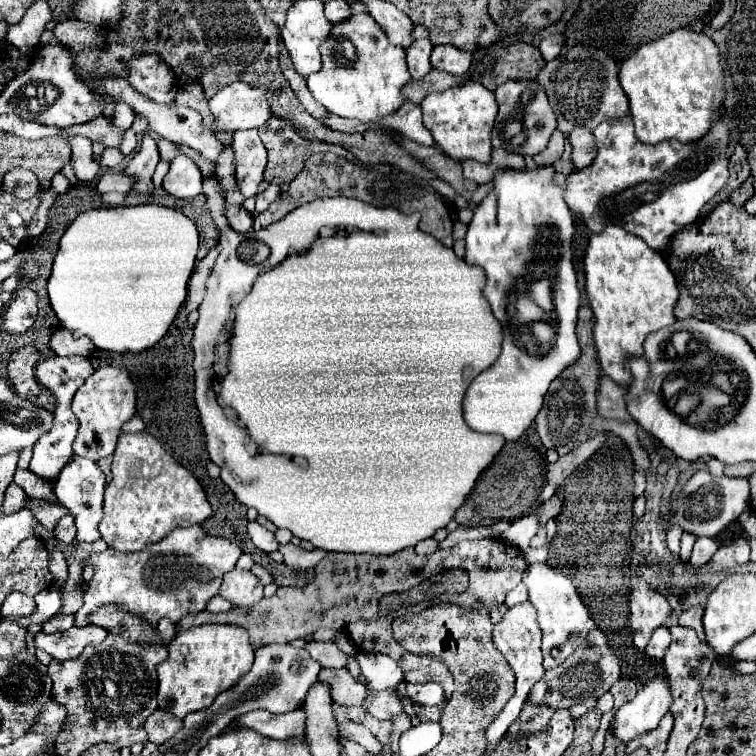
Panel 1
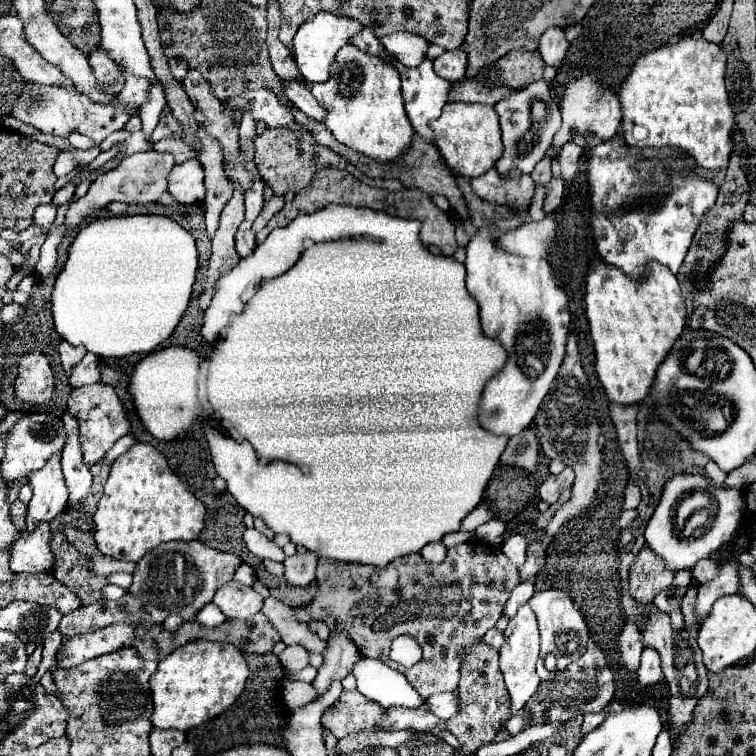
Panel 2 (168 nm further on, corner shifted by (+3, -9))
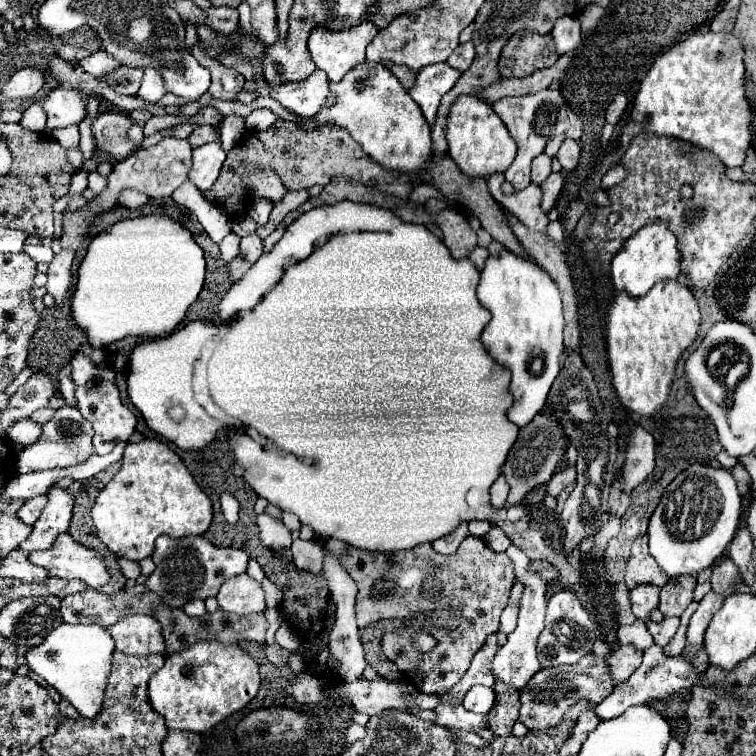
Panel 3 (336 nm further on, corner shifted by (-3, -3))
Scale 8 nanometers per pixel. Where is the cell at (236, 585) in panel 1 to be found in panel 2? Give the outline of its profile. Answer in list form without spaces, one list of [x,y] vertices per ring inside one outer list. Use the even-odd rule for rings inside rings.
[[[230,581],[216,591],[212,603],[230,619],[248,619],[262,609],[264,599],[252,587]]]

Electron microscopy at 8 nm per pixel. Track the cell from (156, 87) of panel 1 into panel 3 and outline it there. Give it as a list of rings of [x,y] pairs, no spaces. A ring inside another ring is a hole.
[[[56,87],[44,97],[44,111],[48,115],[48,129],[80,125],[86,117],[86,103],[78,91]]]

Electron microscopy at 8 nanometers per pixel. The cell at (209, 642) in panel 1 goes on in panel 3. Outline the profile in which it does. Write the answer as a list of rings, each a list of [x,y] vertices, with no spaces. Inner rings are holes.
[[[198,641],[166,657],[164,667],[148,681],[152,707],[166,719],[168,729],[204,733],[230,713],[240,711],[260,687],[258,665],[236,643]]]

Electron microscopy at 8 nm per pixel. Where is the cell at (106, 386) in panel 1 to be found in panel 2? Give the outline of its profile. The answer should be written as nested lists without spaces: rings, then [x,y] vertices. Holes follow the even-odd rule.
[[[92,383],[92,385],[84,385],[80,389],[72,389],[72,393],[68,397],[68,409],[80,421],[80,445],[82,445],[84,461],[88,465],[98,463],[104,457],[104,453],[114,445],[114,441],[128,435],[128,431],[130,431],[130,421],[126,419],[126,411],[124,411],[116,391],[110,385]]]

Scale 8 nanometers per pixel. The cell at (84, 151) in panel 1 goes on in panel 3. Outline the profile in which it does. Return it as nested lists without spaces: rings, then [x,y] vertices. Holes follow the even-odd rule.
[[[90,173],[90,177],[88,177],[88,191],[96,195],[96,193],[100,193],[104,187],[106,187],[106,177],[102,177],[102,175],[98,175],[98,173]]]

